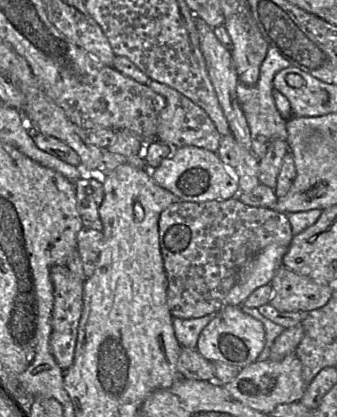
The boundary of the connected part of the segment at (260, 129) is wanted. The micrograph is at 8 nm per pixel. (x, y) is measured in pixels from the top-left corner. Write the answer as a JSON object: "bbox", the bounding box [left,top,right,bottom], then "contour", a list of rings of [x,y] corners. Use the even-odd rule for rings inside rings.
{"bbox":[237,47,290,160],"contour":[[[269,47],[265,59],[260,66],[260,76],[254,86],[247,86],[241,82],[237,85],[237,97],[245,114],[251,133],[251,152],[260,160],[266,153],[268,144],[277,138],[287,140],[287,120],[281,117],[273,97],[273,79],[277,72],[290,67],[276,48]]]}

